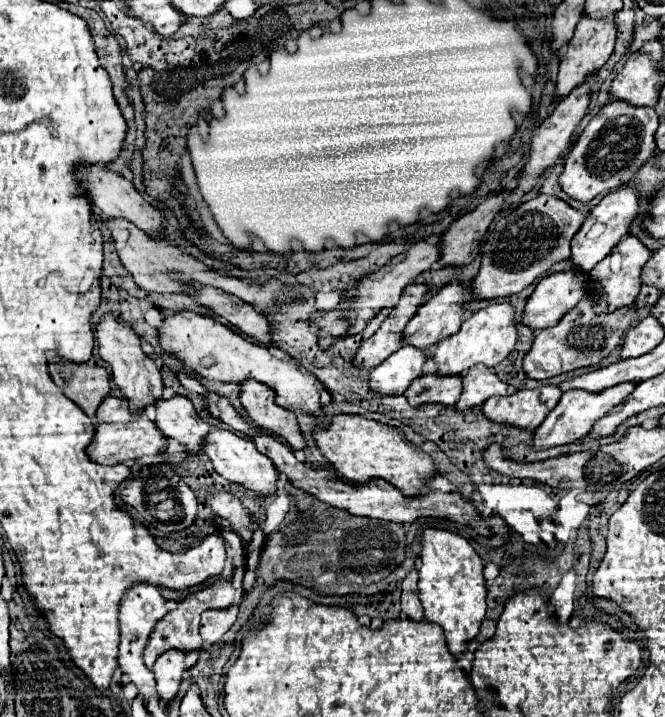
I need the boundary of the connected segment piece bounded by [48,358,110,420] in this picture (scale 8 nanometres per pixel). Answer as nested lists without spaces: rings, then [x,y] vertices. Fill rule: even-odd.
[[[50,358],[50,376],[54,384],[76,402],[92,420],[100,402],[110,394],[110,374],[102,366],[72,364],[62,358]]]

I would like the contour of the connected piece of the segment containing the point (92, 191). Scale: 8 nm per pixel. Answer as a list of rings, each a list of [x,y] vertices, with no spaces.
[[[92,166],[92,168],[86,168],[86,170],[80,170],[80,180],[84,182],[88,194],[90,194],[90,200],[92,204],[106,216],[106,218],[126,218],[128,222],[136,224],[138,228],[144,228],[144,232],[148,232],[150,236],[160,236],[164,238],[164,228],[162,228],[162,220],[164,220],[164,212],[152,204],[148,204],[142,194],[132,186],[132,182],[128,182],[126,178],[106,170],[106,168],[98,168],[98,166]]]

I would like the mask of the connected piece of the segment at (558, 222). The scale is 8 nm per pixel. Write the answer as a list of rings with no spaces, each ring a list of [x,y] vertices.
[[[538,194],[536,198],[520,204],[508,216],[496,220],[494,230],[490,230],[484,244],[482,268],[472,284],[474,296],[510,296],[522,292],[534,280],[546,276],[550,266],[570,258],[570,240],[580,230],[586,216],[586,212],[572,208],[556,196]]]

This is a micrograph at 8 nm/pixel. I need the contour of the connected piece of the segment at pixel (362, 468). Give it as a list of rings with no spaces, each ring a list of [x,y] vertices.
[[[336,414],[326,428],[316,426],[312,432],[320,452],[334,466],[340,478],[348,482],[368,482],[372,478],[382,478],[402,490],[408,496],[422,494],[422,486],[434,476],[436,466],[432,458],[418,446],[406,440],[398,426],[388,426],[378,420],[368,420],[360,414]]]

